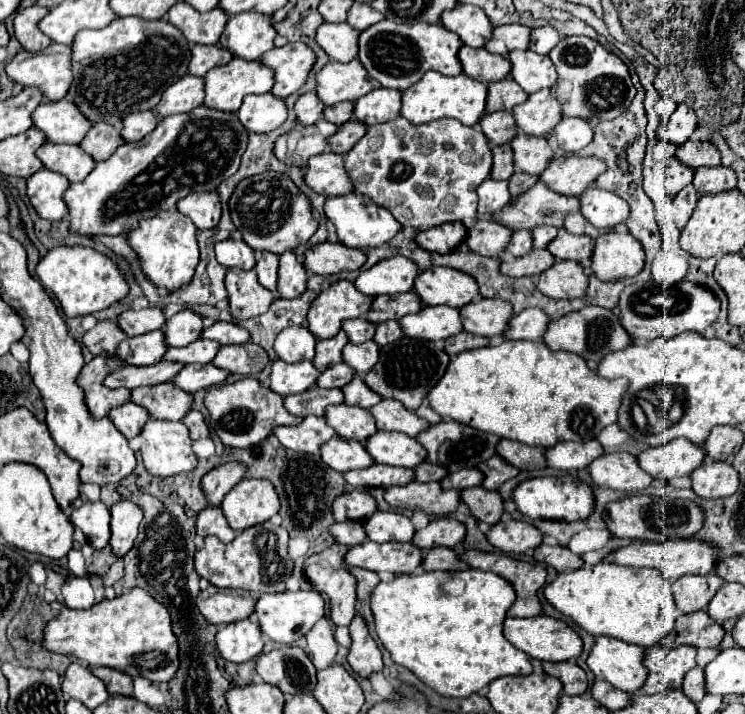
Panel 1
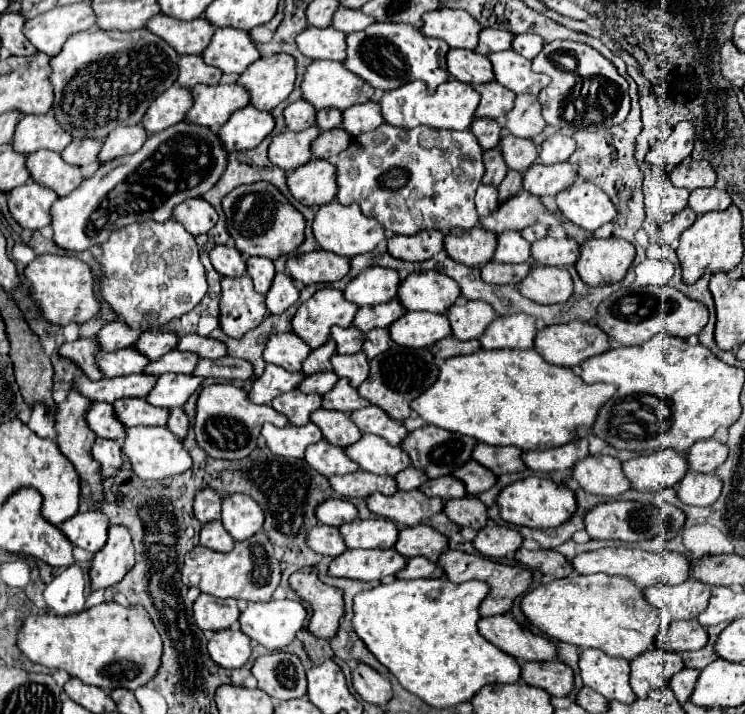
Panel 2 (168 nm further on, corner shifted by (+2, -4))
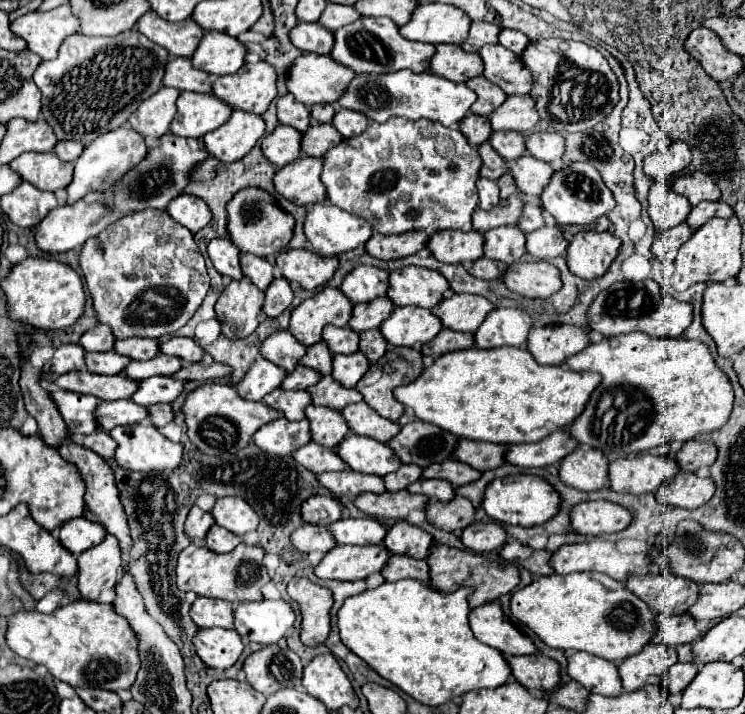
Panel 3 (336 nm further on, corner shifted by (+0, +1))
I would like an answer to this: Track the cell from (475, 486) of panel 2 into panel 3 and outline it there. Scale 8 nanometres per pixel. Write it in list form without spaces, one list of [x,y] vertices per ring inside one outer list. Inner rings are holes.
[[[446,459],[442,463],[434,463],[434,465],[428,465],[426,469],[422,469],[420,479],[444,479],[444,481],[452,483],[452,487],[460,487],[460,485],[476,481],[480,475],[482,475],[480,471],[472,469],[466,463],[460,463],[456,459]]]

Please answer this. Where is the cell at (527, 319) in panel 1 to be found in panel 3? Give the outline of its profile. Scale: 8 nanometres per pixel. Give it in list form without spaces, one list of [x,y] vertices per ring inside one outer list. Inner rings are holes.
[[[498,307],[492,309],[484,323],[474,333],[476,347],[492,349],[502,345],[524,347],[528,339],[528,331],[532,327],[530,315],[516,307]]]

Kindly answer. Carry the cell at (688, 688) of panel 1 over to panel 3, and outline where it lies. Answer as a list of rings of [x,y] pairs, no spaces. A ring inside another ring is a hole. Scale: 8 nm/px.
[[[676,663],[668,669],[668,677],[666,677],[666,687],[672,695],[682,693],[690,681],[696,677],[698,667],[694,663]]]

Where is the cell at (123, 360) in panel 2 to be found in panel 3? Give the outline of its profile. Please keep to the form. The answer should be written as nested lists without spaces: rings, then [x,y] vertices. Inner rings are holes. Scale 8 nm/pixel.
[[[114,351],[108,353],[86,353],[86,369],[98,375],[118,375],[130,363],[128,357]]]

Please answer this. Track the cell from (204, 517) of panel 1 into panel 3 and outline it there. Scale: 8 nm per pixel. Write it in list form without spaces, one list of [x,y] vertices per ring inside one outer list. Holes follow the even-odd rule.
[[[212,525],[206,535],[206,547],[214,553],[230,553],[238,543],[240,543],[238,535],[230,533],[218,525]]]

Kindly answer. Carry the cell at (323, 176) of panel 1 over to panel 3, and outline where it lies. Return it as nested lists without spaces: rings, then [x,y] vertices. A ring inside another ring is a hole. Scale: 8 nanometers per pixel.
[[[298,157],[286,167],[280,167],[274,175],[276,191],[294,205],[314,205],[326,199],[326,191],[320,181],[322,159]]]

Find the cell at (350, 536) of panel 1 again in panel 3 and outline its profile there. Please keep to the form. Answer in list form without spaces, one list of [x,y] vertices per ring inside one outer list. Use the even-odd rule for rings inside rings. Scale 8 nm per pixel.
[[[302,525],[290,535],[292,547],[300,553],[310,553],[310,551],[322,551],[328,553],[336,541],[328,527],[322,525]]]

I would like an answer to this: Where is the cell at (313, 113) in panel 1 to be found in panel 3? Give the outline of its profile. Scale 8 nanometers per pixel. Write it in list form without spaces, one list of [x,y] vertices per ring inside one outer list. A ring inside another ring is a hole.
[[[290,93],[284,95],[284,97],[278,97],[276,109],[278,109],[280,125],[290,125],[300,133],[304,133],[308,129],[308,125],[310,125],[310,109],[306,105],[298,103]]]

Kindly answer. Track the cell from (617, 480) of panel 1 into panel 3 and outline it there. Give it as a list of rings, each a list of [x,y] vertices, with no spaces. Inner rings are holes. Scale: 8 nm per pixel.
[[[574,449],[560,461],[558,477],[568,487],[580,491],[598,491],[608,483],[608,459],[596,449]]]

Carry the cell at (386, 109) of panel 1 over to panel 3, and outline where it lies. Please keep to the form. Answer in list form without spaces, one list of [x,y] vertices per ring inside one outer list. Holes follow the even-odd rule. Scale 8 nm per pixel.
[[[340,109],[332,121],[332,125],[338,129],[338,133],[344,139],[360,135],[366,129],[366,123],[368,123],[368,119],[362,113],[354,113],[350,109]]]

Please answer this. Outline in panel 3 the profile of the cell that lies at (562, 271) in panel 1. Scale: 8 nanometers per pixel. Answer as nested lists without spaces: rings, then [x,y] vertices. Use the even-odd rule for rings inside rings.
[[[520,261],[506,269],[504,285],[522,297],[550,297],[560,287],[560,271],[546,261]]]

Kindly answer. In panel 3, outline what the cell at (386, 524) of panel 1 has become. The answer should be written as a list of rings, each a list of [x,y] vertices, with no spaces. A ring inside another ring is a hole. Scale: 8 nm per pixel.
[[[370,517],[338,519],[328,529],[338,545],[378,545],[372,541],[382,543],[382,539],[386,535],[386,527]]]

